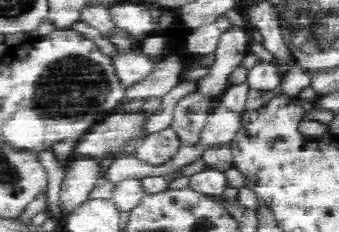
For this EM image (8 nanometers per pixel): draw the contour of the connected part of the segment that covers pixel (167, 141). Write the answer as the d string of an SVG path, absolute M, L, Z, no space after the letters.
M172 126L162 129L159 133L146 137L137 148L135 158L146 165L158 167L166 163L177 153L180 147L179 138Z

